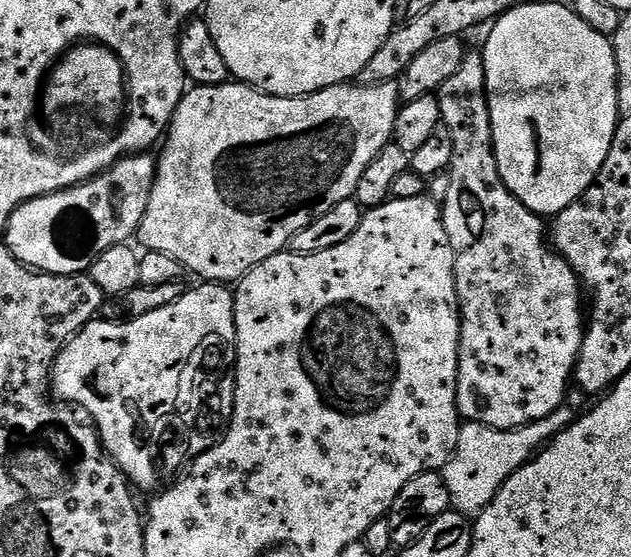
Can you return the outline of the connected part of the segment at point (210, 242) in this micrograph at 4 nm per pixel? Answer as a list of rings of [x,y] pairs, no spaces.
[[[243,83],[197,85],[189,88],[182,103],[178,103],[178,111],[174,111],[174,119],[158,153],[156,178],[150,191],[146,215],[142,215],[138,234],[139,244],[141,246],[144,244],[143,248],[147,252],[165,253],[178,259],[180,266],[187,272],[189,269],[194,276],[200,277],[196,279],[201,282],[239,283],[258,263],[285,252],[291,246],[294,235],[298,235],[302,227],[310,227],[310,223],[314,223],[318,215],[326,215],[330,207],[338,207],[338,203],[355,198],[358,179],[362,179],[362,171],[366,171],[366,167],[370,167],[370,163],[374,163],[376,156],[392,141],[394,123],[401,104],[399,88],[392,83],[387,85],[345,83],[301,97],[271,97],[269,93],[261,93],[259,89],[253,89],[251,85]]]

